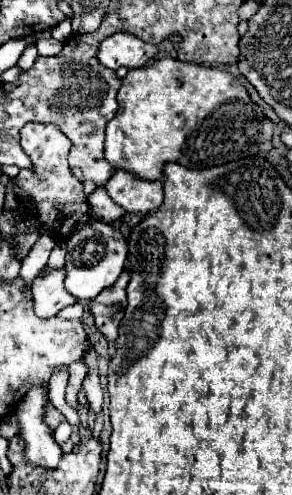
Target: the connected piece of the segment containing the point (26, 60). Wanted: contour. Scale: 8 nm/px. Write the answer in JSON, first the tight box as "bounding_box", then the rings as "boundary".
{"bounding_box":[18,44,38,70],"boundary":[[[30,44],[30,46],[26,46],[26,50],[22,52],[22,56],[20,56],[18,64],[20,64],[24,70],[30,70],[30,68],[32,68],[32,64],[34,64],[34,60],[36,60],[36,56],[38,56],[36,46],[34,46],[34,44]]]}

